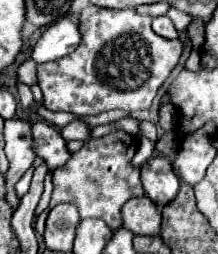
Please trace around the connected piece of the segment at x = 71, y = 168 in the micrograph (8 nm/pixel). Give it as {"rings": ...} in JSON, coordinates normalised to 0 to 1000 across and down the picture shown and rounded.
{"rings":[[[523,508],[514,524],[417,547],[385,563],[376,583],[321,610],[307,642],[248,673],[248,752],[229,783],[220,823],[193,846],[165,854],[156,902],[174,925],[197,925],[206,874],[229,827],[266,799],[330,799],[358,815],[367,854],[450,854],[486,870],[486,886],[514,909],[541,909],[560,894],[550,823],[587,783],[661,776],[661,744],[642,720],[642,665],[606,650],[606,618],[624,602],[633,547],[560,508]]]}

